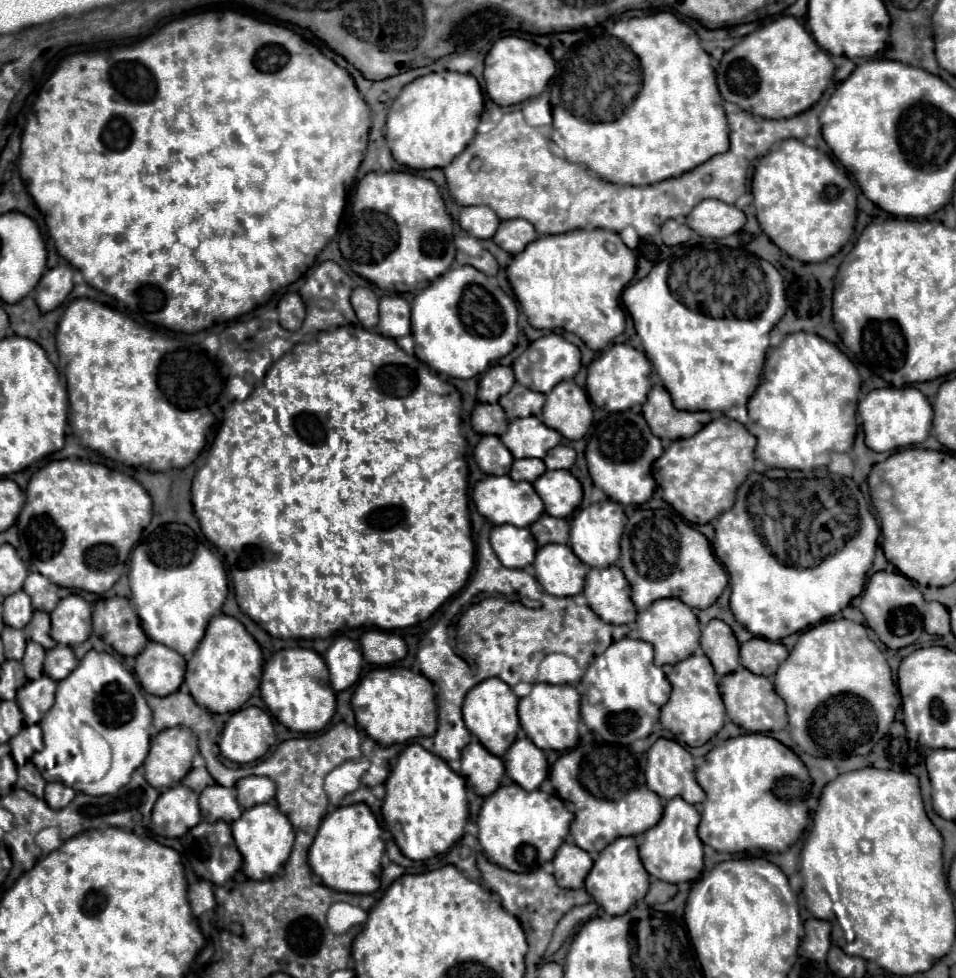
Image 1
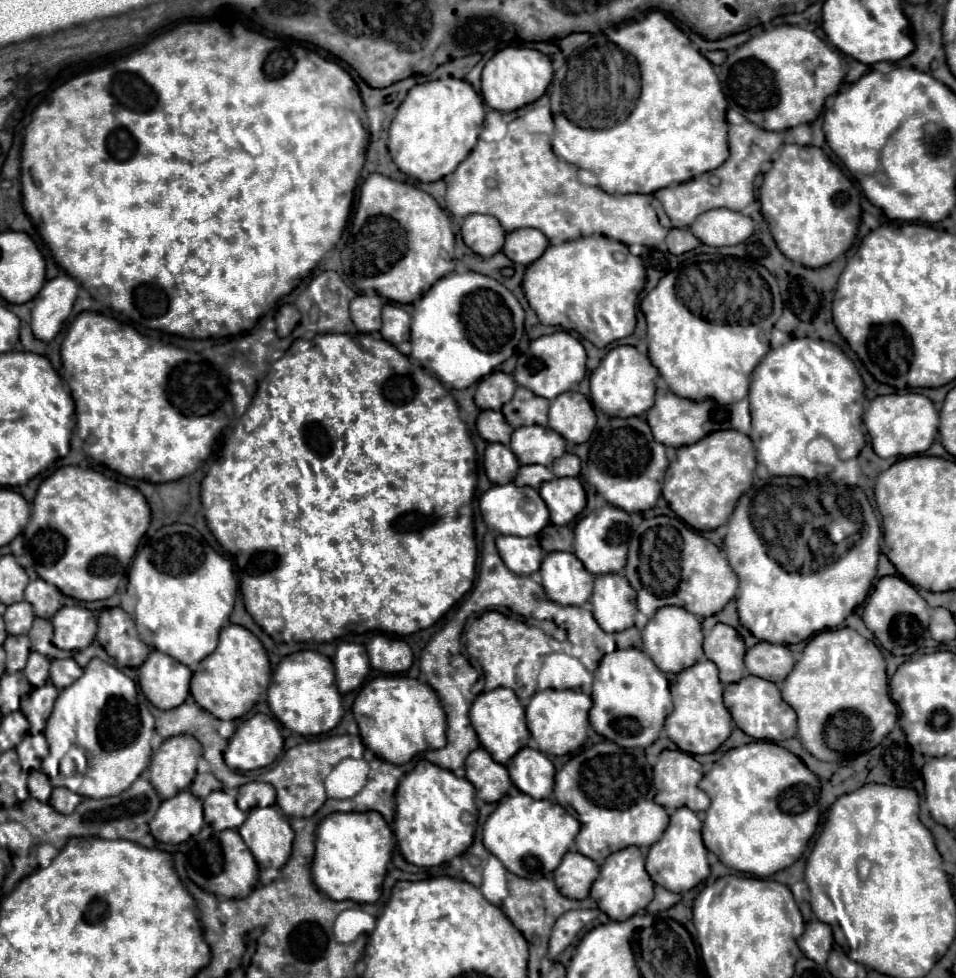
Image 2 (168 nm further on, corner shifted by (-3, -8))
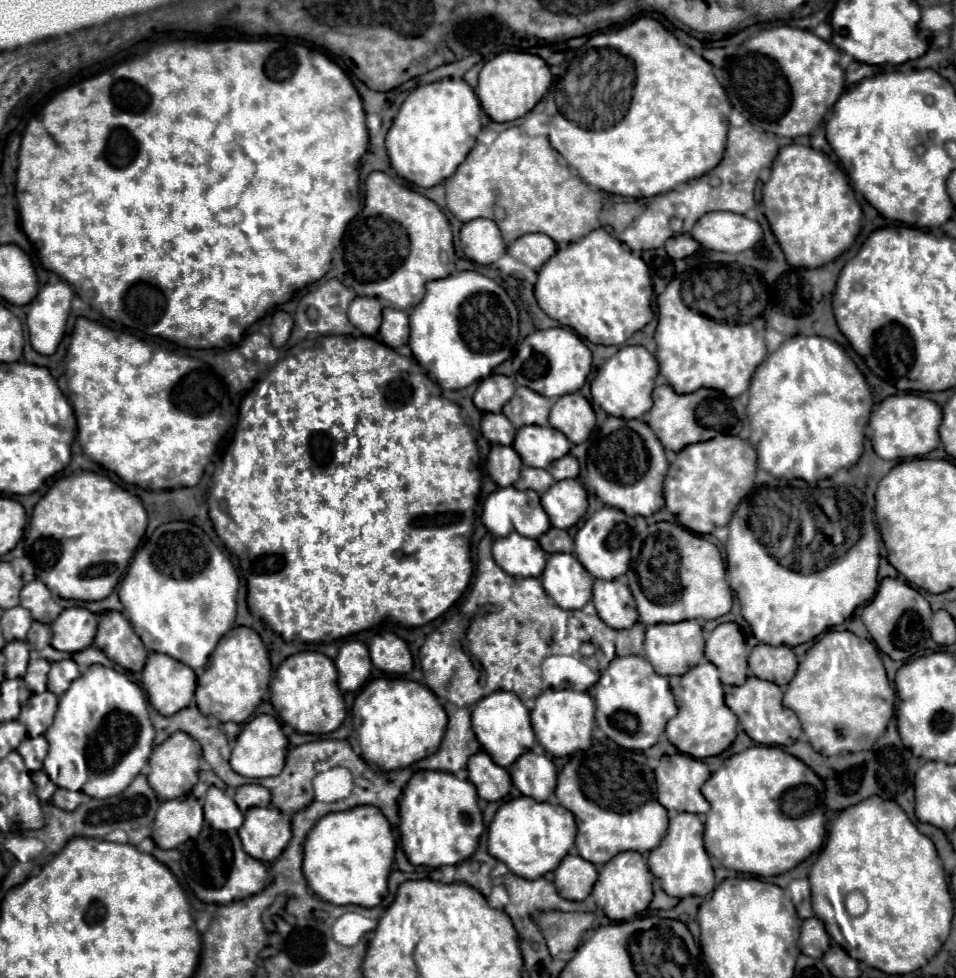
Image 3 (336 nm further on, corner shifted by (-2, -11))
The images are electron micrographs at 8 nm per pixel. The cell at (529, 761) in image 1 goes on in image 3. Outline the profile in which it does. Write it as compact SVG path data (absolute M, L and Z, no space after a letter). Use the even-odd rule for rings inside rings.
M528 751L516 759L516 769L512 763L508 771L512 781L516 777L514 785L520 789L520 793L536 801L548 801L556 789L556 767L546 755Z

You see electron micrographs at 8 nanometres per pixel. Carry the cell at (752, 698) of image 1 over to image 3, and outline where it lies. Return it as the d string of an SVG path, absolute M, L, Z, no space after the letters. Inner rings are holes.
M748 677L746 683L740 687L726 685L724 695L726 695L726 705L736 713L746 735L756 743L786 747L786 745L792 745L802 735L800 721L792 709L782 705L782 691L776 683L762 681L758 677Z

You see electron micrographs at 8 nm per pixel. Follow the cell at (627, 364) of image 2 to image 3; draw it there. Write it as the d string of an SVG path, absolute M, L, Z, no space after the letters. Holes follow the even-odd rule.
M640 345L622 347L614 357L606 359L604 365L594 375L592 387L592 401L600 405L608 415L620 419L638 419L652 407L652 389L654 379L658 375L658 361L652 353L648 353Z

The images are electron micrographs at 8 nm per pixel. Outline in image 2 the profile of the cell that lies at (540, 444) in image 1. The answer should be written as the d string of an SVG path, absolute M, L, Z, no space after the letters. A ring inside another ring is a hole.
M521 426L513 432L509 448L521 464L551 466L555 458L565 454L565 438L545 426Z

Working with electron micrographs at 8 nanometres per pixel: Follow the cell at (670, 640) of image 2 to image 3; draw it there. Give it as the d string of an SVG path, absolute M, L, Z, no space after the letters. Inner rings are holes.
M680 621L680 623L656 623L646 629L646 659L652 663L658 675L684 675L690 667L698 665L704 659L704 637L698 621Z

